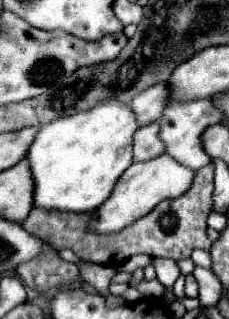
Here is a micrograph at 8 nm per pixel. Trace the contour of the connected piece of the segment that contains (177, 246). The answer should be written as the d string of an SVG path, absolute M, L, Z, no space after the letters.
M213 162L209 166L203 166L195 172L191 188L181 194L179 198L169 198L159 202L147 216L135 220L131 226L123 228L117 234L93 234L87 228L87 222L91 218L89 212L75 214L75 212L57 212L57 210L41 210L33 208L29 212L29 218L23 222L25 230L29 234L41 238L43 242L51 244L55 250L69 248L73 250L81 260L103 264L103 266L119 266L125 260L129 260L135 254L147 254L147 256L163 256L171 260L185 260L191 256L193 250L211 250L211 240L207 236L207 216L211 212L211 192L213 192Z

